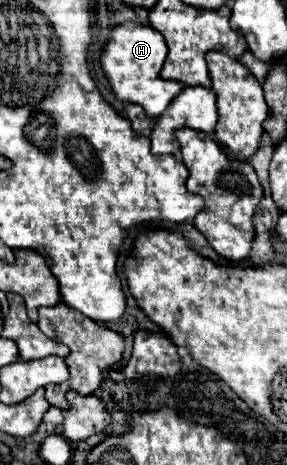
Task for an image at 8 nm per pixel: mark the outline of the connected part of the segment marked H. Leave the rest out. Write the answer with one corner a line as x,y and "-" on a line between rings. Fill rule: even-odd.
126,22
112,30
110,40
102,54
102,68
106,78
112,84
112,90
120,102
132,102
144,108
144,112
152,118
158,118
170,102
182,92
182,84
176,80
162,80
160,70
166,58
164,36
156,32
152,26
144,26
138,22

